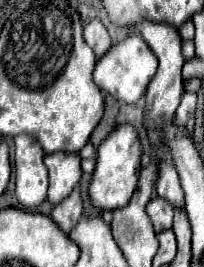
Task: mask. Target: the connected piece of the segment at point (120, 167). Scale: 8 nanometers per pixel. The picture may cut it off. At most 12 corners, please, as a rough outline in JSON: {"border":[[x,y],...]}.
{"border":[[118,125],[98,147],[92,205],[128,205],[138,185],[140,139]]}

